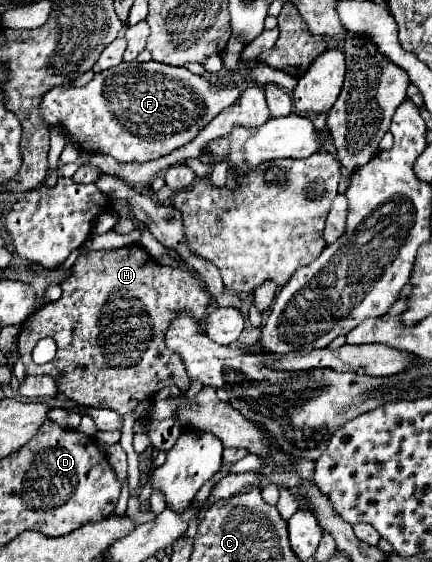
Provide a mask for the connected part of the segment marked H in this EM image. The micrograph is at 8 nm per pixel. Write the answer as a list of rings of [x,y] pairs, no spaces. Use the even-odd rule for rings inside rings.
[[[122,246],[122,248],[100,250],[100,252],[90,252],[90,254],[78,256],[78,260],[76,260],[76,262],[72,264],[72,268],[70,268],[70,276],[68,276],[66,280],[62,280],[60,286],[62,286],[62,298],[56,300],[56,302],[46,302],[46,304],[42,304],[42,306],[36,308],[36,312],[30,314],[28,320],[22,324],[22,330],[20,330],[20,336],[18,336],[18,346],[20,346],[22,362],[24,362],[24,366],[26,366],[26,374],[34,374],[34,376],[38,376],[38,374],[56,376],[56,374],[62,372],[62,374],[64,374],[64,380],[60,382],[60,390],[62,390],[62,394],[66,394],[70,400],[74,400],[74,402],[78,402],[78,404],[84,404],[84,406],[112,408],[112,410],[120,412],[122,416],[124,416],[126,412],[132,412],[132,414],[136,414],[136,418],[146,418],[146,416],[148,416],[150,404],[146,402],[146,398],[148,398],[150,394],[162,390],[164,386],[180,386],[180,390],[188,390],[190,378],[188,378],[188,374],[186,374],[184,362],[182,362],[174,352],[170,352],[170,350],[166,348],[166,344],[164,344],[164,332],[166,332],[166,328],[168,328],[172,316],[174,316],[176,312],[184,310],[184,308],[192,310],[192,312],[194,312],[194,318],[196,318],[198,322],[206,318],[206,306],[210,304],[212,298],[210,298],[208,292],[204,292],[204,290],[200,288],[200,282],[196,280],[196,276],[194,276],[190,270],[186,270],[186,268],[162,266],[162,264],[158,264],[158,262],[156,262],[144,248],[140,248],[140,246]],[[46,336],[50,336],[50,338],[56,340],[58,352],[56,352],[56,358],[54,358],[52,362],[38,366],[38,364],[32,362],[32,356],[30,356],[30,354],[32,354],[32,348],[36,346],[36,342],[38,342],[40,338],[46,338]]]

